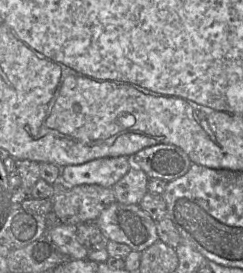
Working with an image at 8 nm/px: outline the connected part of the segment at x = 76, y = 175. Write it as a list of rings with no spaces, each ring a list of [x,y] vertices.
[[[128,156],[103,157],[62,167],[60,181],[66,185],[100,185],[111,188],[132,166]]]

